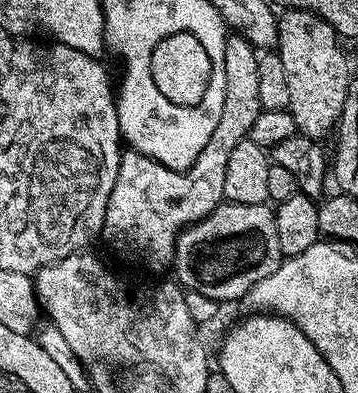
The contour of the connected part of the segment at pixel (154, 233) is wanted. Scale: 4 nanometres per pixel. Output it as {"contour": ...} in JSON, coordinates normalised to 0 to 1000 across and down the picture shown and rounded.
{"contour":[[[651,87],[628,107],[628,178],[634,219],[623,249],[620,298],[581,354],[564,389],[539,417],[506,435],[472,430],[374,382],[338,389],[338,420],[316,455],[316,481],[293,537],[291,608],[304,608],[349,641],[383,639],[405,682],[425,687],[436,672],[469,684],[483,669],[489,595],[522,570],[564,560],[628,509],[626,445],[645,382],[690,354],[712,300],[735,282],[723,260],[721,125],[690,97]]]}

